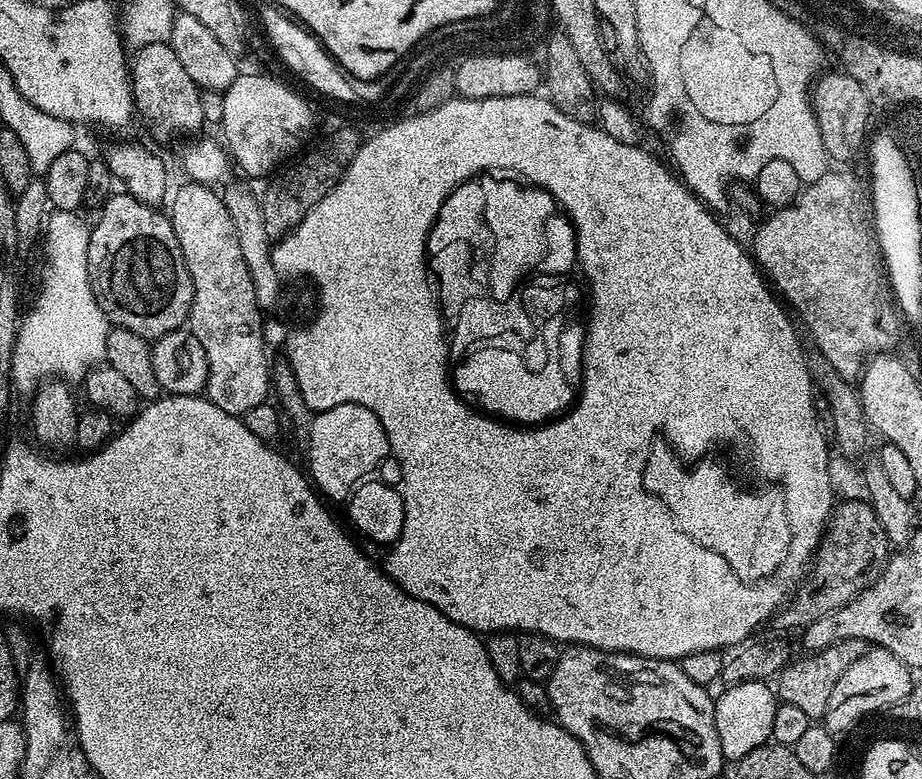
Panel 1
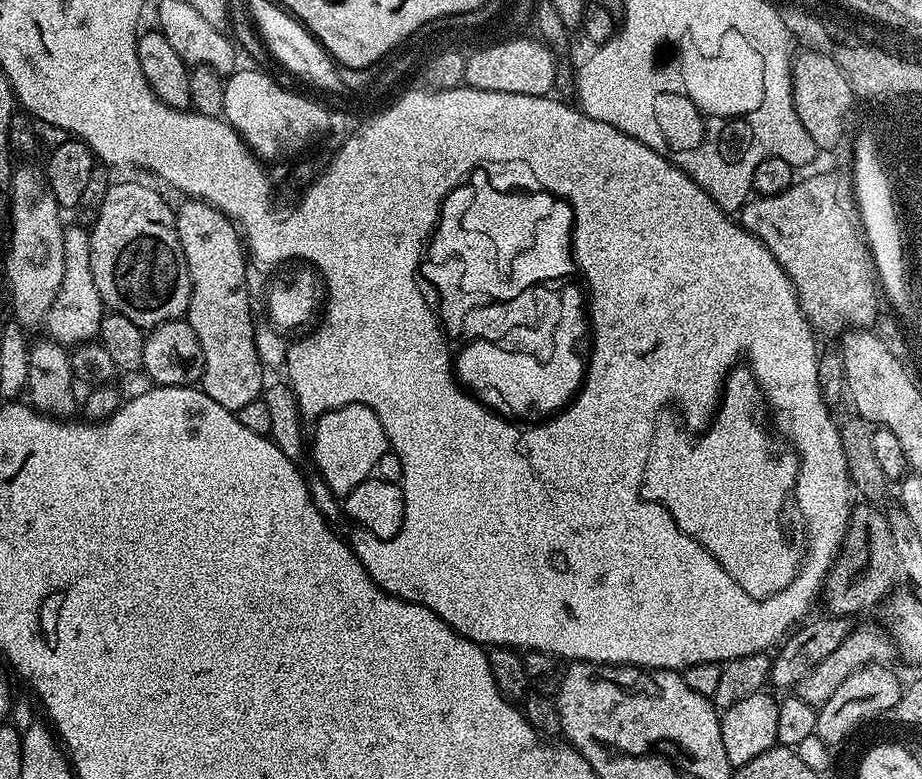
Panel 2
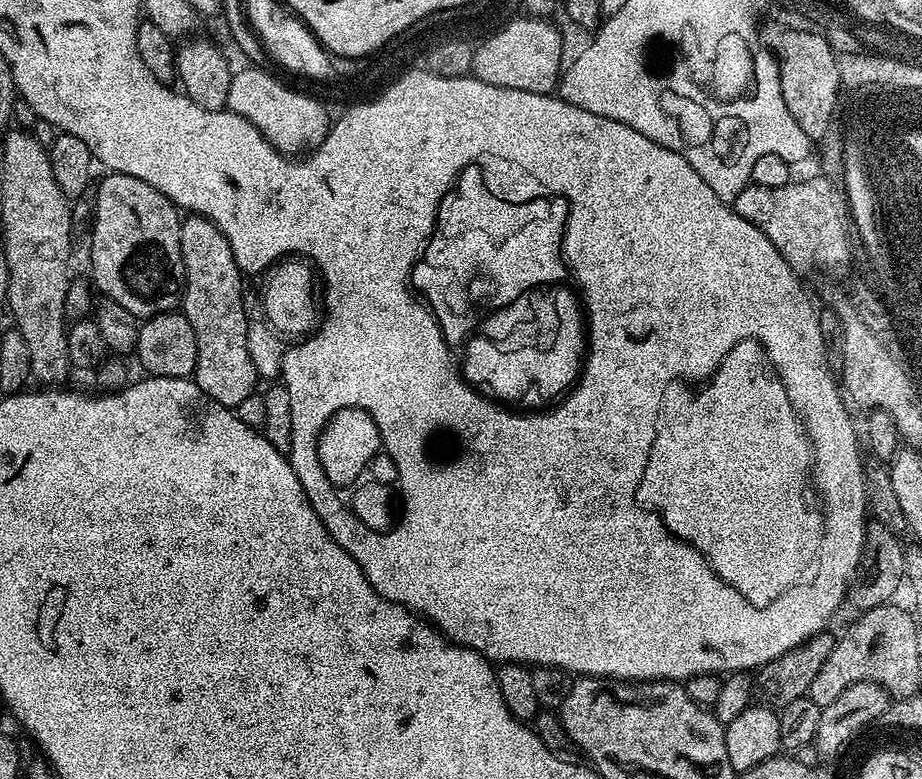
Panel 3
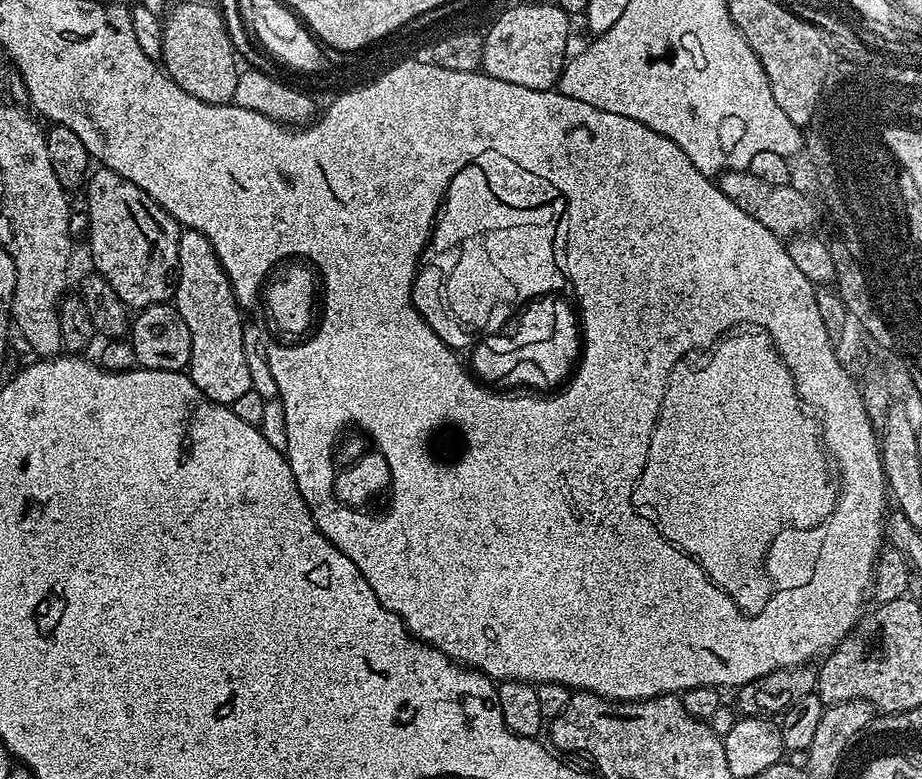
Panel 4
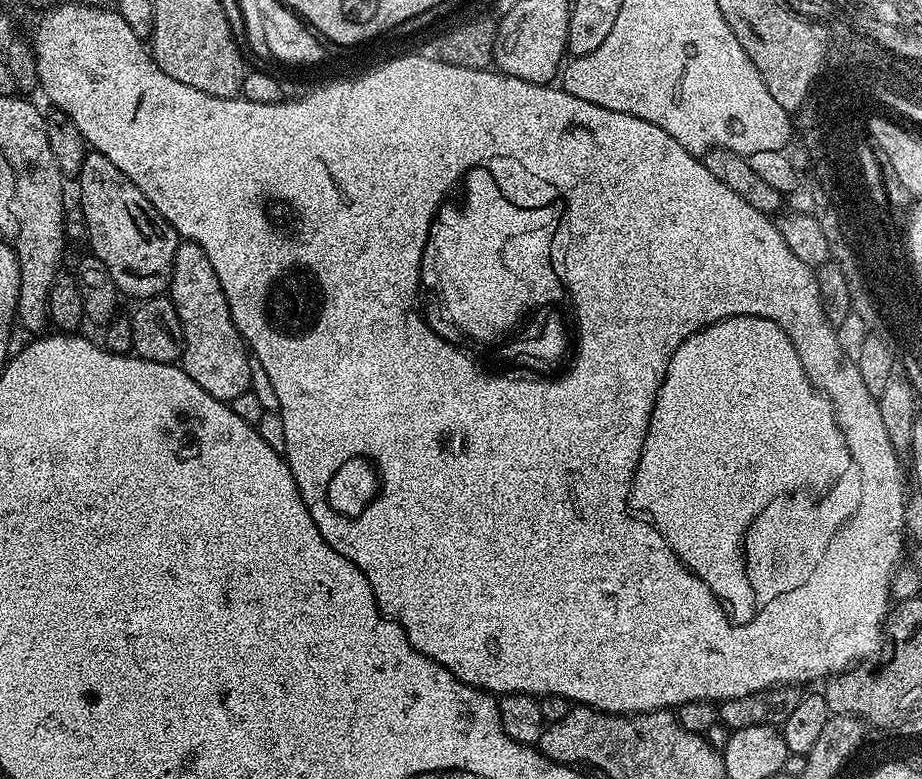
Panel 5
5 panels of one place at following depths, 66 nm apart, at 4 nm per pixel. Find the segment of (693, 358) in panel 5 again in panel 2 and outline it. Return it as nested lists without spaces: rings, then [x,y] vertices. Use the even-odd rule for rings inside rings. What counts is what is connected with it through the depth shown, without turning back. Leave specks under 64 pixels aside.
[[[737,366],[728,373],[718,407],[701,436],[688,436],[689,429],[683,423],[680,425],[668,410],[661,411],[652,431],[642,485],[644,499],[661,504],[672,515],[672,521],[691,540],[699,542],[720,563],[722,570],[726,570],[726,574],[730,574],[730,578],[734,578],[734,582],[738,582],[738,586],[755,600],[765,600],[790,586],[800,570],[802,559],[801,549],[796,549],[788,541],[780,525],[784,503],[787,500],[789,503],[800,474],[800,462],[795,451],[775,452],[772,449],[772,440],[764,429],[765,404],[751,368]]]

